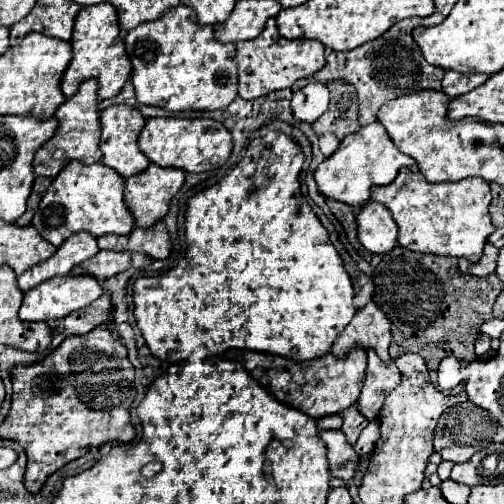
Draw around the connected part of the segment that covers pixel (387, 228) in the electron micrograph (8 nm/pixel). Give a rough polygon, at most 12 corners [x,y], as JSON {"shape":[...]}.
{"shape":[[368,201],[358,213],[358,239],[370,253],[398,245],[390,211]]}

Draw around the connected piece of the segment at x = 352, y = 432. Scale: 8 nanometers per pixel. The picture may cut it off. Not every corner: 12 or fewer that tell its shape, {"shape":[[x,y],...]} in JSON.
{"shape":[[356,405],[344,409],[342,433],[354,445],[360,431],[368,425]]}

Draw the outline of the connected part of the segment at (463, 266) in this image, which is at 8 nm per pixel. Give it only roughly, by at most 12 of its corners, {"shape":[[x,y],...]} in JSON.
{"shape":[[488,243],[482,259],[470,265],[468,259],[458,261],[464,275],[484,277],[494,273],[498,249]]}

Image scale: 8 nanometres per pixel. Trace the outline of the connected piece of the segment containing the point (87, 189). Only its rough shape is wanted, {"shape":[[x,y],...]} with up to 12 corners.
{"shape":[[72,161],[32,219],[60,247],[72,233],[128,235],[122,175]]}

